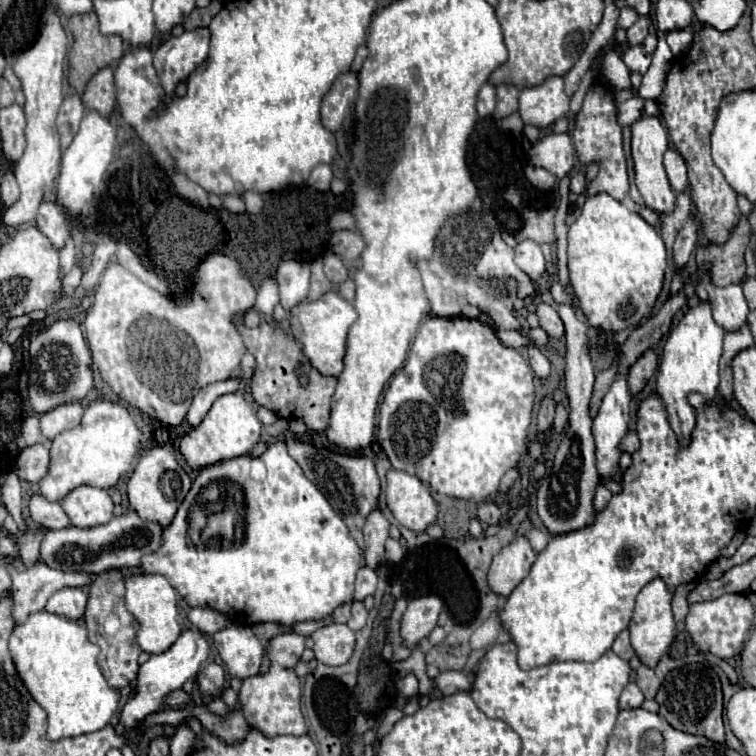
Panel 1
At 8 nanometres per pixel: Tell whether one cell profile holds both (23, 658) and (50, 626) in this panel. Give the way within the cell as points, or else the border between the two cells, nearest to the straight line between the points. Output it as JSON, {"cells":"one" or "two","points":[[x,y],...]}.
{"cells":"one","points":[[23,647],[37,642]]}

